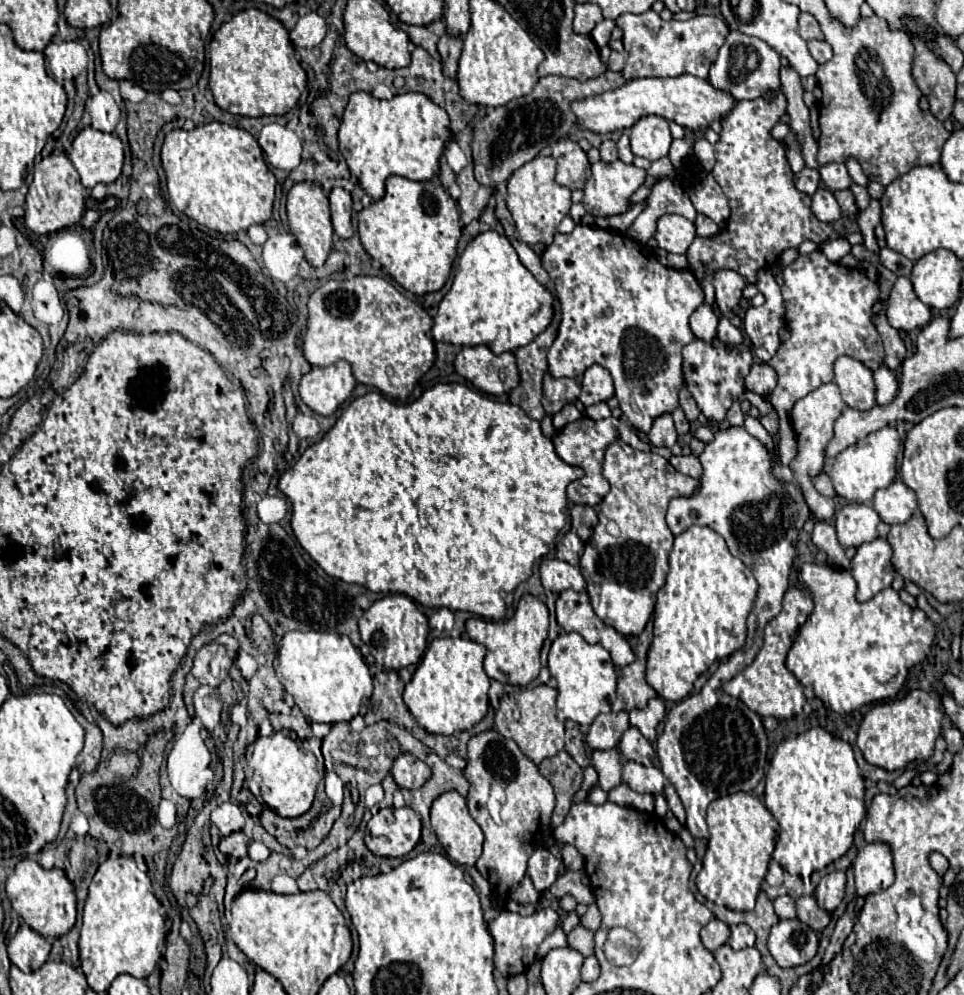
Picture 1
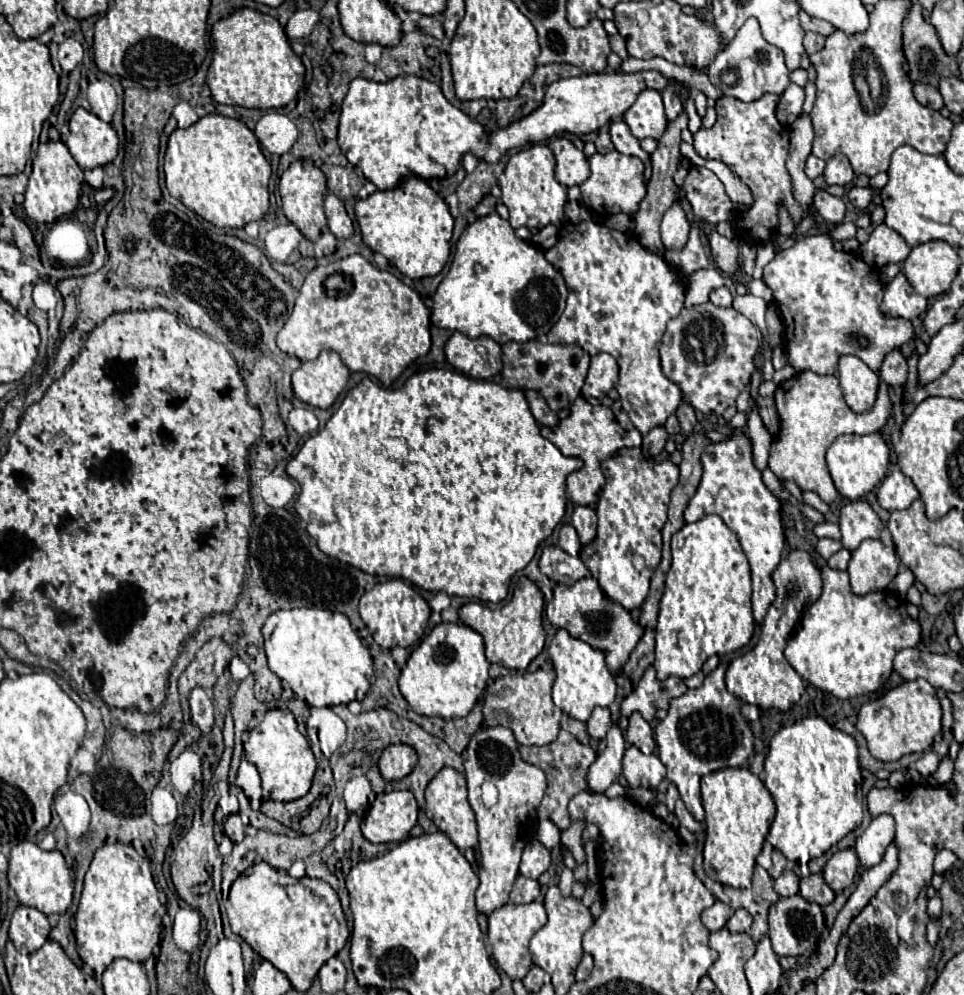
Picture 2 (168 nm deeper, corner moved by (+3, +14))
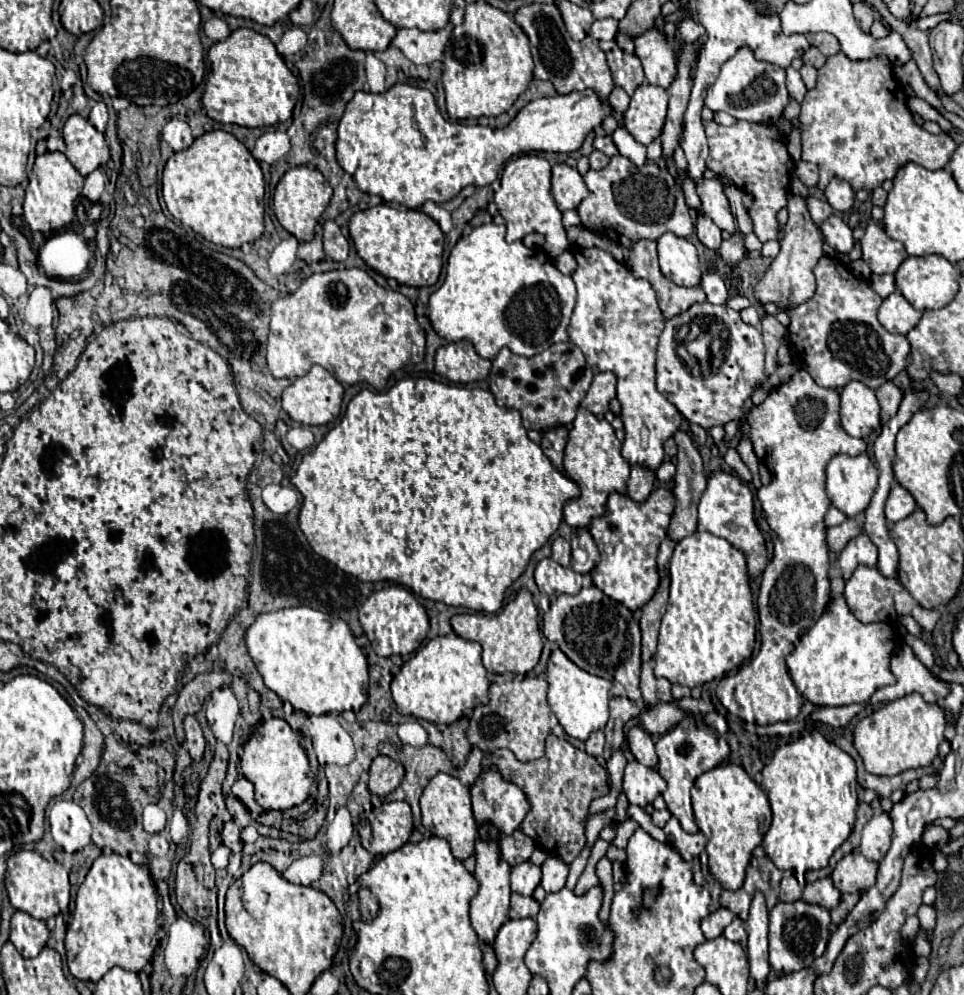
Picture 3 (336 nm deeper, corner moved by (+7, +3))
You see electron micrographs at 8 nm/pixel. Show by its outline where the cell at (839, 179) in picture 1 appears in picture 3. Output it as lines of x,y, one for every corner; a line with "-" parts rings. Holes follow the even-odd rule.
832,179
832,183
824,191
828,203
840,211
840,213
850,213
854,207
854,191
844,179

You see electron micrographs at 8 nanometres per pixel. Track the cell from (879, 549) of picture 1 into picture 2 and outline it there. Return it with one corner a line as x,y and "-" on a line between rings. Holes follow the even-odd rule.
864,540
856,550
852,550
852,558
848,564
848,574
850,574
850,586
854,594
868,594
872,590
886,590
892,578
898,572
898,556
892,546
886,546
882,540

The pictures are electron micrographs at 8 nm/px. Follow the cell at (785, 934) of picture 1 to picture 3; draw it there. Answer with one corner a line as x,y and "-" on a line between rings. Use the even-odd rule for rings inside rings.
802,899
794,903
778,901
776,907
770,911
770,967
786,975
810,967
812,961
826,951
830,939
830,921
830,911
820,905
812,905

